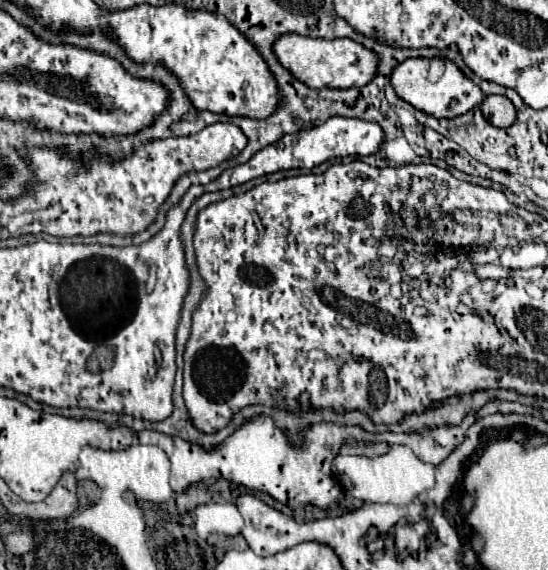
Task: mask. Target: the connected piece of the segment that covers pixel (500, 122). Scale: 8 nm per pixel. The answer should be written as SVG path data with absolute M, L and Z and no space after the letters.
M489 95L481 103L481 111L495 127L509 127L515 121L515 107L503 95Z

